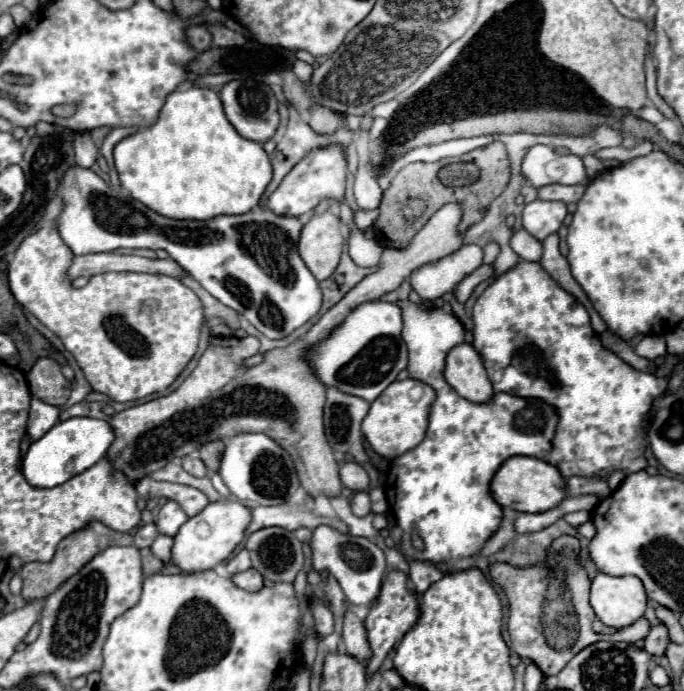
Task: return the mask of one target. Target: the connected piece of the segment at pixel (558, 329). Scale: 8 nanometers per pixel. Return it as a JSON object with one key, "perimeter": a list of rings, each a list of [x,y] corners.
{"perimeter":[[[519,262],[517,266],[513,266],[511,270],[507,270],[505,274],[501,274],[475,302],[473,306],[473,324],[475,324],[475,330],[473,330],[473,346],[477,348],[477,352],[481,354],[484,366],[487,371],[488,378],[497,392],[509,392],[509,394],[517,394],[517,396],[533,396],[533,398],[541,398],[545,400],[547,404],[555,406],[559,410],[559,424],[557,424],[557,432],[555,432],[555,438],[553,438],[553,450],[549,452],[549,456],[545,458],[547,462],[551,462],[553,466],[557,466],[561,470],[561,474],[565,478],[569,476],[609,476],[611,472],[615,470],[623,470],[625,474],[631,474],[631,472],[639,472],[647,466],[647,460],[643,456],[643,450],[647,446],[647,442],[643,440],[643,434],[641,434],[641,422],[643,422],[643,416],[651,410],[651,404],[657,396],[661,396],[665,392],[665,386],[667,386],[667,378],[661,380],[653,374],[647,374],[647,372],[641,372],[633,370],[627,362],[623,362],[617,354],[613,354],[611,350],[603,348],[599,336],[593,332],[591,324],[589,324],[589,314],[587,310],[583,308],[583,304],[579,304],[579,300],[575,300],[575,296],[571,296],[569,292],[565,292],[563,288],[559,288],[555,282],[551,282],[551,276],[541,268],[541,264],[537,262]]]}

